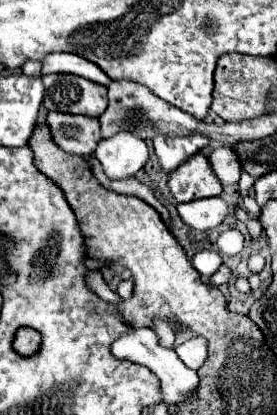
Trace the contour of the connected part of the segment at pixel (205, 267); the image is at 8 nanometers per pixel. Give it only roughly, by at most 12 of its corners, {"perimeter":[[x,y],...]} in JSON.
{"perimeter":[[201,250],[191,260],[203,280],[221,266],[219,252]]}

